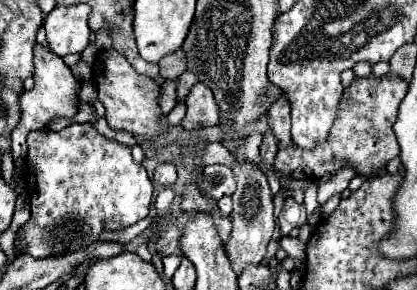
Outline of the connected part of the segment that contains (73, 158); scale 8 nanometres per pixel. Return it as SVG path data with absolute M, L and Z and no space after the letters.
M70 124L70 126L62 128L60 132L54 132L54 130L42 132L42 130L38 130L38 132L28 134L28 168L30 168L30 176L28 176L28 184L30 184L30 220L18 230L20 254L28 254L32 258L52 258L52 256L60 256L60 254L70 254L72 250L84 250L84 246L90 246L92 242L98 242L98 236L102 232L122 230L122 228L132 226L134 222L148 216L150 200L152 200L152 182L150 182L144 166L136 164L132 160L130 146L118 144L116 140L110 140L110 138L102 136L92 124Z

